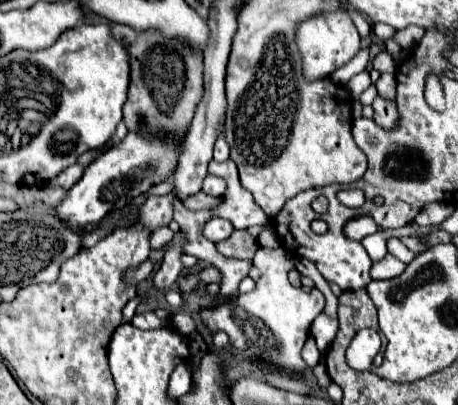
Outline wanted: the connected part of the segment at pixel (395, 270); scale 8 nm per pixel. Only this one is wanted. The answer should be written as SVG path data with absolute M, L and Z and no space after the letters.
M387 253L387 255L378 263L372 263L370 267L370 277L372 279L392 279L396 275L400 275L407 265L396 257Z

